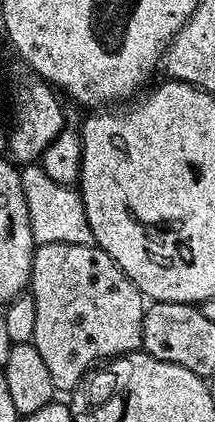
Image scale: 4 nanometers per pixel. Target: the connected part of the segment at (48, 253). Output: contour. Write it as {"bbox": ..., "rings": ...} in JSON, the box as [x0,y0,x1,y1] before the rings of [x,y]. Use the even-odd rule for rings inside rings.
{"bbox":[30,245,146,392],"rings":[[[37,245],[30,293],[35,309],[31,343],[42,355],[57,391],[71,392],[97,364],[141,349],[146,299],[99,246]]]}

